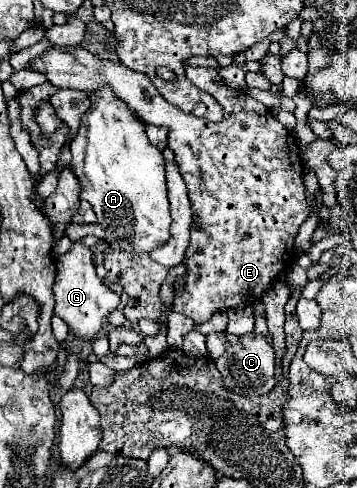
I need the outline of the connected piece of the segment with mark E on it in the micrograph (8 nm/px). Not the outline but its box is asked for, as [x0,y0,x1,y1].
[27,46,311,324]

